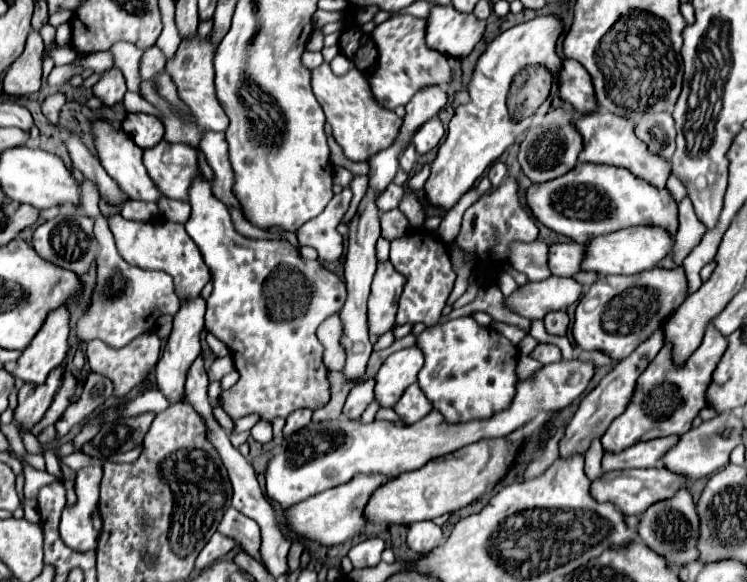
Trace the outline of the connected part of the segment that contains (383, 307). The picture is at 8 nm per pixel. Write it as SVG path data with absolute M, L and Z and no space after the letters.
M390 262L378 264L378 270L372 282L372 292L368 298L370 334L382 336L394 328L394 318L396 318L402 286L404 286L404 276L398 274Z

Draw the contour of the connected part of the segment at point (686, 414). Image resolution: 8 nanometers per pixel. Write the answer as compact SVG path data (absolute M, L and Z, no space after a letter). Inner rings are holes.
M710 324L702 344L694 354L686 360L684 366L674 366L670 360L670 346L662 348L654 362L646 368L646 372L638 378L634 396L626 408L626 414L616 418L610 424L610 430L602 436L602 446L604 450L610 452L622 452L634 446L636 442L646 442L654 440L660 436L672 436L672 434L684 434L690 430L692 420L698 416L698 412L706 406L704 402L704 392L712 380L712 372L724 354L728 346L728 340L718 334L718 330ZM656 414L656 416L654 416Z

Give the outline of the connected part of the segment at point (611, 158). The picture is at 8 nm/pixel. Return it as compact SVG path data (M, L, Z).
M594 110L590 114L578 114L572 124L574 124L574 128L580 132L580 136L584 140L584 150L578 156L580 162L622 166L622 168L628 168L638 178L644 178L646 182L652 182L658 188L666 186L666 178L670 174L670 164L664 158L648 152L646 144L642 144L634 136L634 122L632 120L616 116L612 112L606 112L606 116L604 116L604 112Z

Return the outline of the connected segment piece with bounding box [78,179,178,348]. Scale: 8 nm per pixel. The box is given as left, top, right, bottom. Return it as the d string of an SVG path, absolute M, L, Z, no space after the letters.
M85 179L82 184L82 207L87 215L92 215L96 224L94 224L94 234L100 242L100 252L98 252L98 258L96 258L96 266L98 266L98 280L96 280L96 290L94 290L94 296L92 296L92 306L88 308L88 312L78 320L78 338L80 340L104 340L106 344L114 346L114 348L122 348L126 346L132 338L136 338L138 334L142 332L148 332L148 330L154 330L156 328L156 320L162 316L162 314L170 314L174 316L176 310L178 310L178 296L174 292L174 284L172 284L172 278L170 274L166 272L158 272L158 270L142 270L142 268L134 268L134 266L128 266L122 256L118 254L116 250L116 244L114 244L114 236L110 234L110 228L108 228L108 222L102 218L102 214L99 209L99 192L95 183Z

